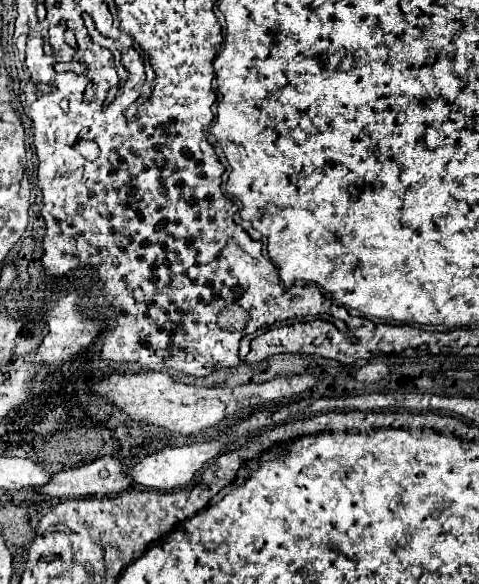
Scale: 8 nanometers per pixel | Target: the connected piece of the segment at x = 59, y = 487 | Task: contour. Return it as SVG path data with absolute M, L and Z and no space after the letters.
M103 456L91 464L61 470L49 484L37 488L41 494L55 498L85 498L85 496L115 496L131 484L125 466L115 456Z

